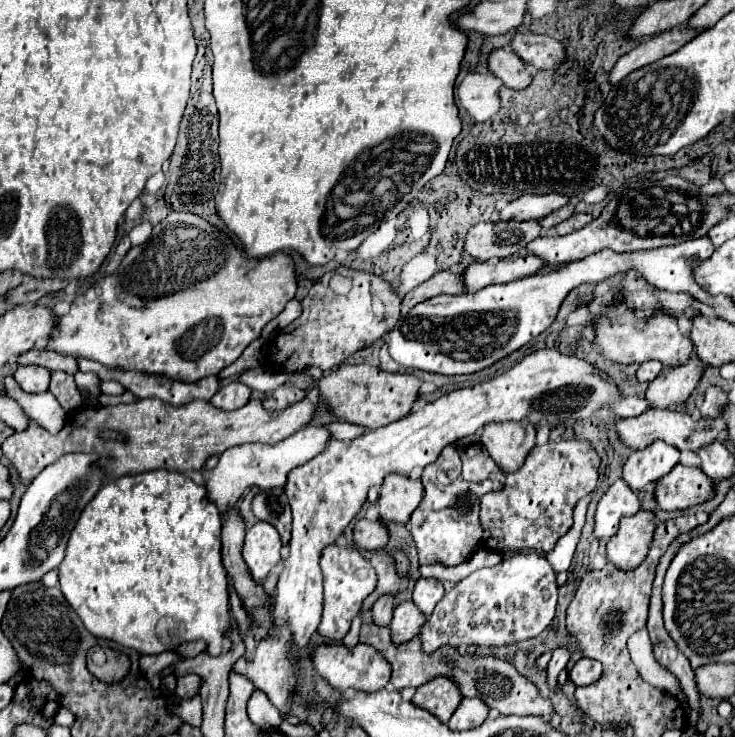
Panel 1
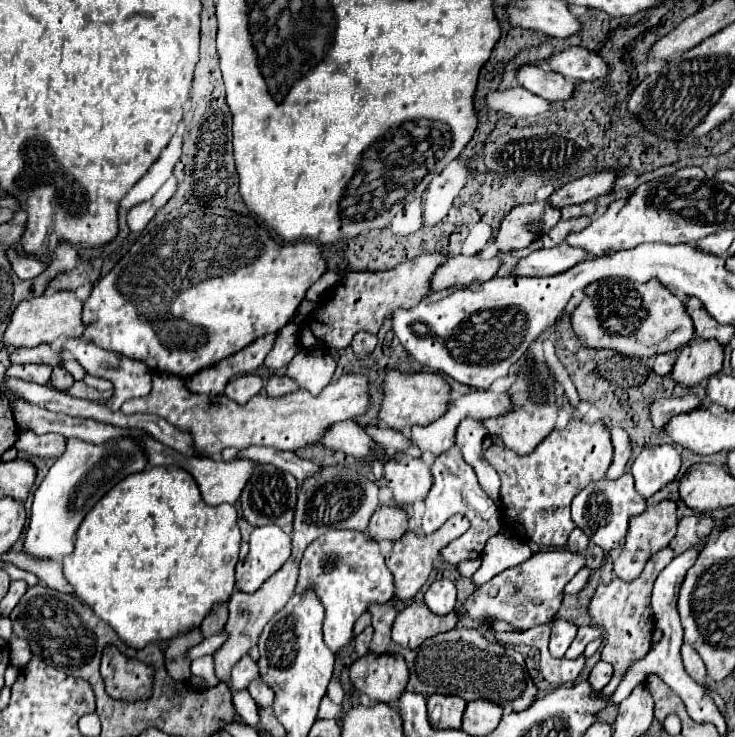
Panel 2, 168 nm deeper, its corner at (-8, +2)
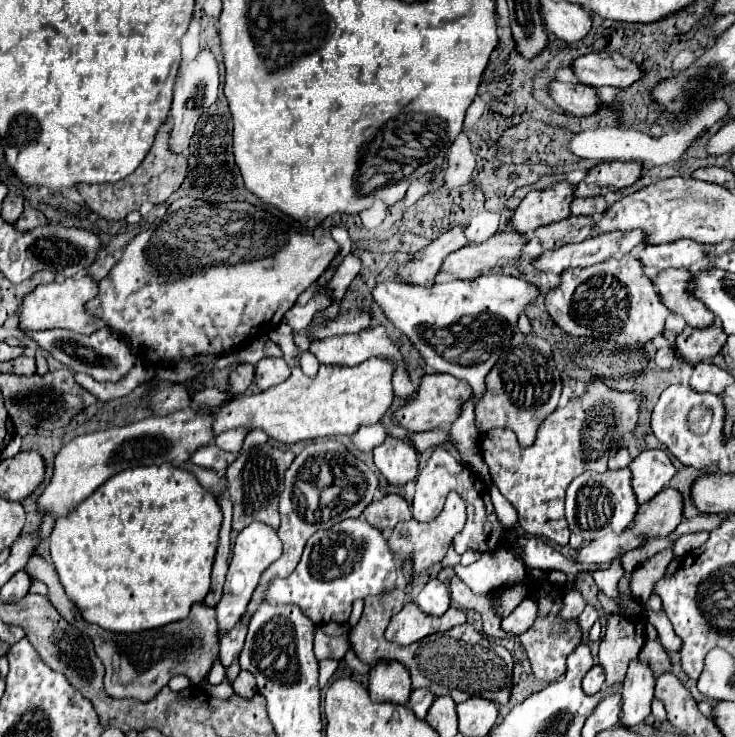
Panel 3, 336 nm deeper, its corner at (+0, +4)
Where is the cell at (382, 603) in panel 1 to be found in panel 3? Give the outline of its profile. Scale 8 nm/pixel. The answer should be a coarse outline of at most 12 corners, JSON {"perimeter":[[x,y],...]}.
{"perimeter":[[450,492],[432,522],[400,522],[388,544],[416,574],[438,564],[464,528],[464,500]]}

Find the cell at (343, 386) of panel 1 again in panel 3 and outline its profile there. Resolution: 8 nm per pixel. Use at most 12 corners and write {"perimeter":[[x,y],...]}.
{"perimeter":[[426,374],[396,412],[410,432],[452,424],[472,388],[448,374]]}

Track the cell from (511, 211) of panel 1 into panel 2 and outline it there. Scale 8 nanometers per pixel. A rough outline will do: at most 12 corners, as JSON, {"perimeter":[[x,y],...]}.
{"perimeter":[[596,172],[554,190],[548,204],[564,208],[608,194],[614,172]]}

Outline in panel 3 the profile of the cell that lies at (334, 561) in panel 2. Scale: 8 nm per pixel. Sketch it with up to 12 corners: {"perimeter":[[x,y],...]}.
{"perimeter":[[348,518],[306,542],[264,600],[318,626],[394,588],[382,532]]}

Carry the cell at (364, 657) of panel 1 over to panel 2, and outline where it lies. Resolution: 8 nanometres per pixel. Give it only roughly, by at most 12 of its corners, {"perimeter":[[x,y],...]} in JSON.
{"perimeter":[[398,654],[350,664],[352,686],[376,702],[396,702],[408,682]]}

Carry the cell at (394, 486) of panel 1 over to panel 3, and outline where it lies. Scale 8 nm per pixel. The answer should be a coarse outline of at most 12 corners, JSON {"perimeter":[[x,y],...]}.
{"perimeter":[[392,434],[374,464],[394,486],[418,474],[416,448]]}

